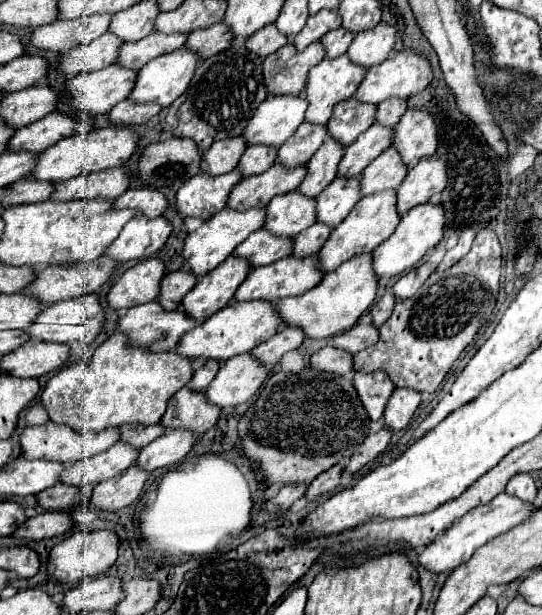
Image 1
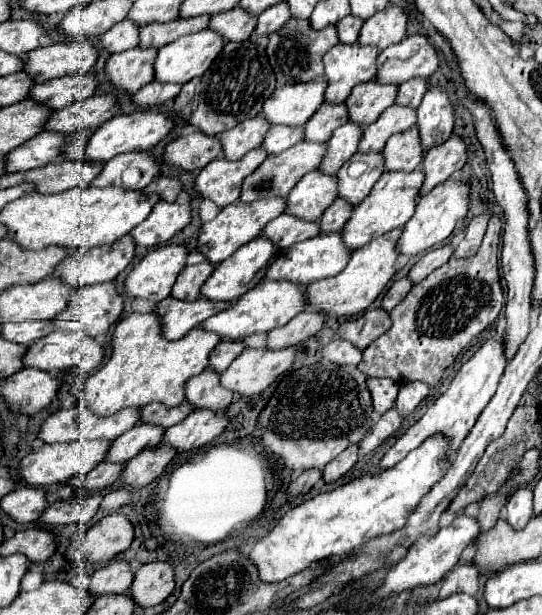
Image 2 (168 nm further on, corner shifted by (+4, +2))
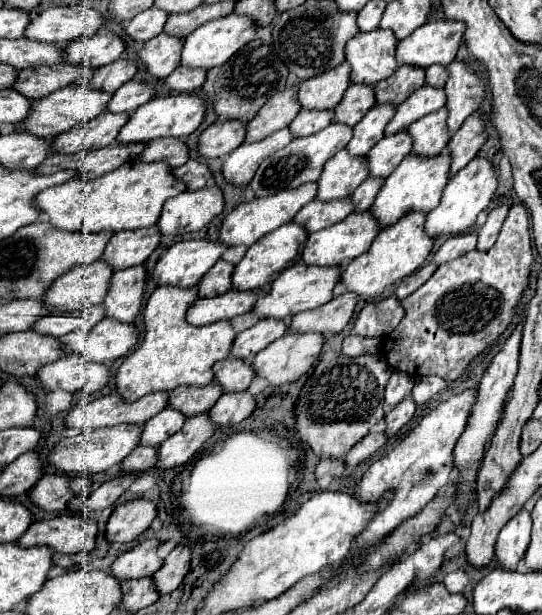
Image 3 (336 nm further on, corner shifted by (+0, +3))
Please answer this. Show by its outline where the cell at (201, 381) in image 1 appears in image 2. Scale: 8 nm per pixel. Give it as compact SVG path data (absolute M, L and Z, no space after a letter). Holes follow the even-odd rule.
M246 341L242 343L218 343L216 349L210 355L210 369L222 373L228 369L228 365L246 349Z

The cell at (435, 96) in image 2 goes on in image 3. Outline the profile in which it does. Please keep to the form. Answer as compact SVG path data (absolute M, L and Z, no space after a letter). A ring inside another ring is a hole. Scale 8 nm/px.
M458 60L448 64L446 70L448 70L448 80L444 84L448 110L446 126L448 132L454 134L484 100L484 86L472 68L464 66Z

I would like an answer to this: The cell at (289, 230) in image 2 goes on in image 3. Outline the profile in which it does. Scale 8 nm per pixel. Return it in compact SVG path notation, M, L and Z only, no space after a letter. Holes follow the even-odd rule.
M312 200L294 216L294 222L298 226L302 226L308 234L312 234L312 232L324 230L324 228L344 220L352 210L354 210L354 206L350 204L350 200L342 200L342 202Z

